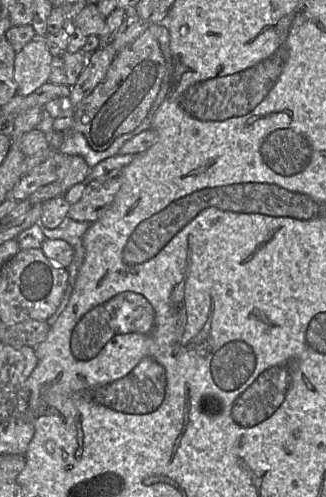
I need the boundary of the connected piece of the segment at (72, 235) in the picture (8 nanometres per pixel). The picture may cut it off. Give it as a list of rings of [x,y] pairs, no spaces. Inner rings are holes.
[[[68,216],[64,218],[62,223],[54,228],[49,229],[42,227],[42,232],[47,239],[62,239],[67,241],[74,249],[74,258],[70,265],[66,268],[69,279],[68,286],[72,285],[72,291],[75,286],[76,277],[85,258],[85,249],[83,247],[83,235],[92,223],[87,221],[76,221]]]

